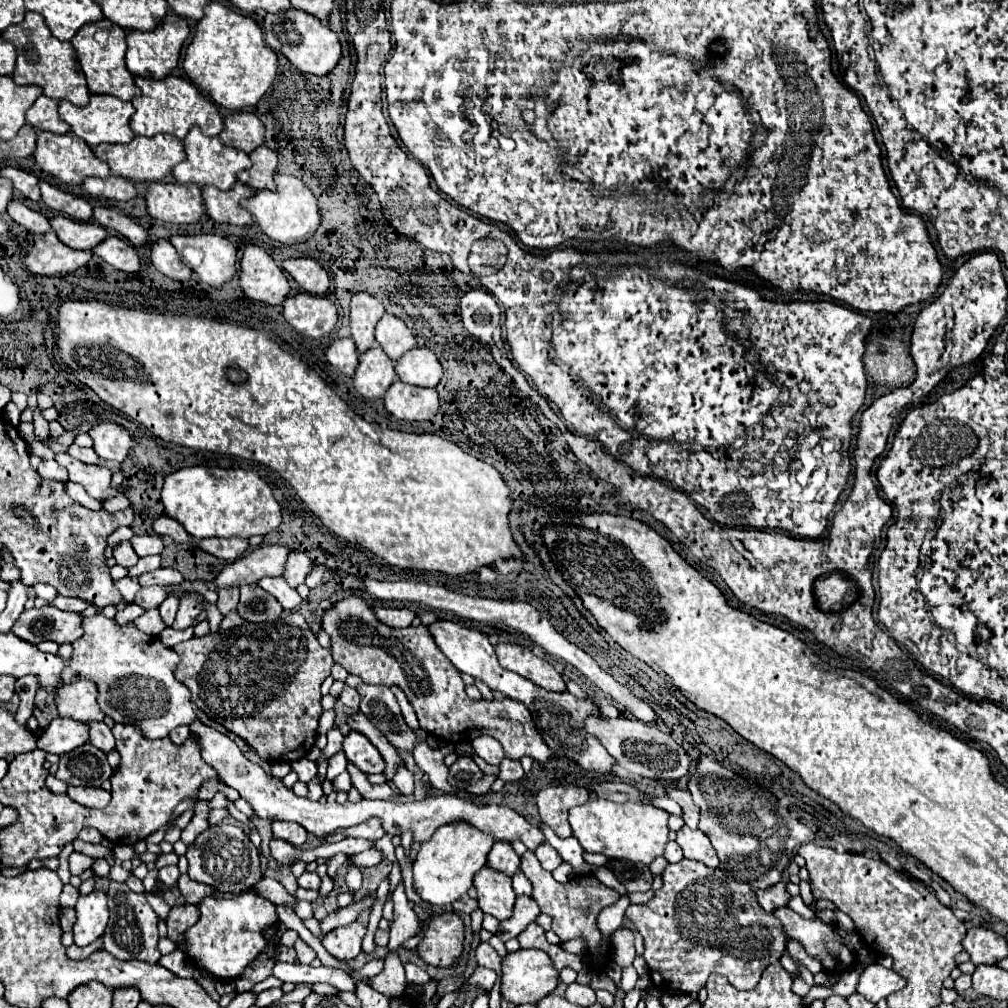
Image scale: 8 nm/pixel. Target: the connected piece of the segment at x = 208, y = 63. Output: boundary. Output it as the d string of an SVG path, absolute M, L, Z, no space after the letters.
M208 3L204 19L198 21L196 35L186 47L182 67L206 97L224 109L236 111L256 105L270 89L276 77L278 59L264 43L262 31L252 17L240 15L222 3Z

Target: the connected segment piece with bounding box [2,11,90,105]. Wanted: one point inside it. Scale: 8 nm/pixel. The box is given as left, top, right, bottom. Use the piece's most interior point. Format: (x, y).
(43, 60)

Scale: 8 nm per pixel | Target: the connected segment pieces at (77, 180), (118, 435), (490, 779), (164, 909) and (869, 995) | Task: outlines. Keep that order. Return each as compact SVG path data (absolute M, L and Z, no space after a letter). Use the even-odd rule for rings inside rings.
M46 131L38 133L34 159L42 171L54 175L56 179L60 179L66 185L80 185L86 177L108 177L110 175L108 165L102 163L92 153L92 149L86 145L86 141L78 139L74 133L66 133L66 135L54 135L54 133L46 133Z
M100 423L94 429L90 429L90 437L94 441L94 451L102 459L118 461L122 463L128 455L128 449L132 447L132 437L126 429L122 429L116 423Z
M485 775L480 781L478 781L478 783L468 787L466 791L475 795L485 794L491 789L496 778L497 777L494 775Z
M144 893L144 895L146 895L146 899L148 899L148 903L152 905L152 909L158 913L158 917L166 919L166 915L168 915L168 911L170 911L170 905L168 905L158 893Z
M872 963L862 971L860 981L856 985L856 993L864 995L872 1003L878 1003L890 993L902 989L904 985L906 981L896 971L884 969L880 963Z

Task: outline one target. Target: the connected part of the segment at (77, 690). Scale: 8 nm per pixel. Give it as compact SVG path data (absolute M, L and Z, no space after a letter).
M90 681L62 685L56 697L58 713L78 721L102 721L106 713L98 707L98 687Z

